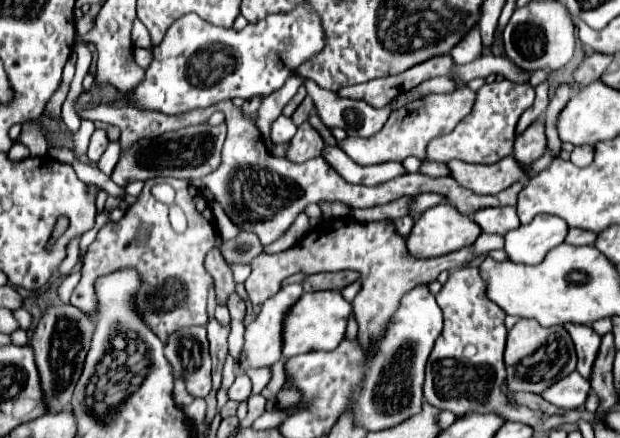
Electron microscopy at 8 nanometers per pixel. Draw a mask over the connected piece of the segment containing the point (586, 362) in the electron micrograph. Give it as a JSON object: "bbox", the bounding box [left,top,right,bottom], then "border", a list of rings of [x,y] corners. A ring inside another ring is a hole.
{"bbox":[564,323,600,379],"border":[[[566,323],[564,325],[566,331],[570,333],[574,347],[576,347],[576,355],[578,355],[578,365],[576,371],[584,377],[590,379],[592,373],[592,363],[596,359],[596,351],[600,347],[600,335],[588,327],[588,325],[574,325],[574,323]]]}

